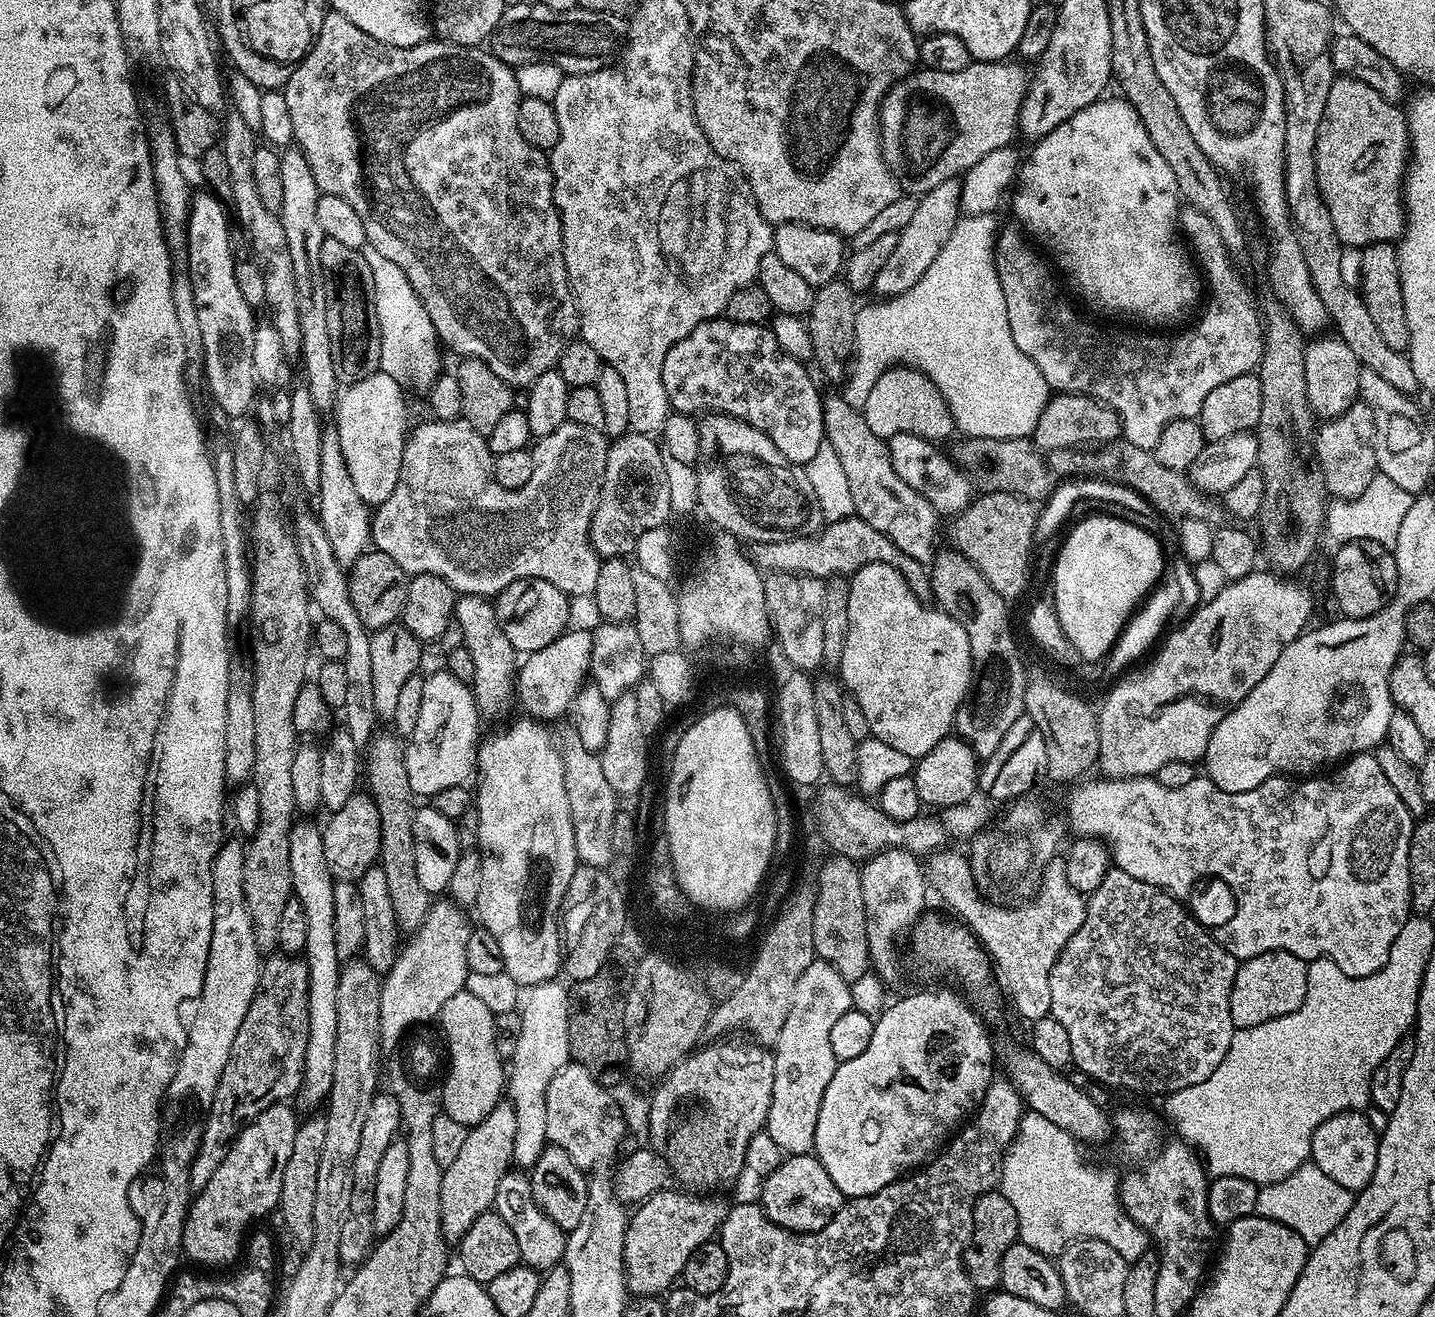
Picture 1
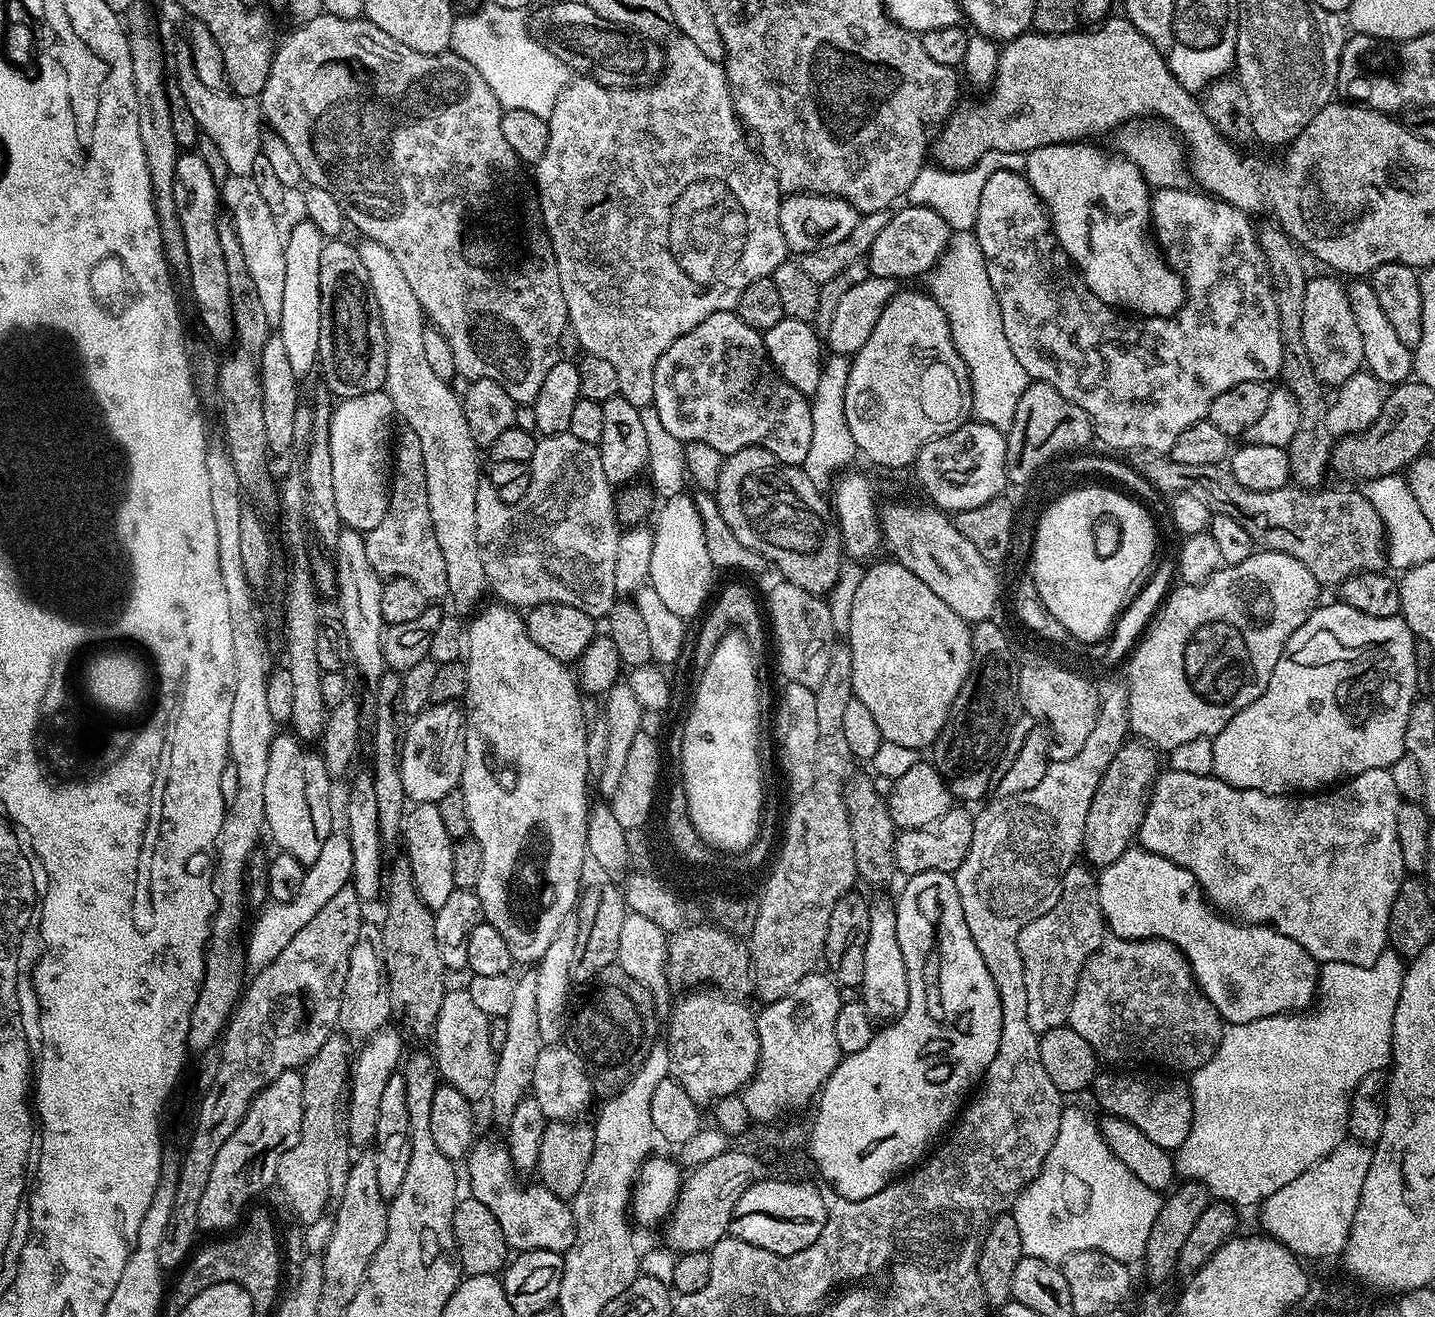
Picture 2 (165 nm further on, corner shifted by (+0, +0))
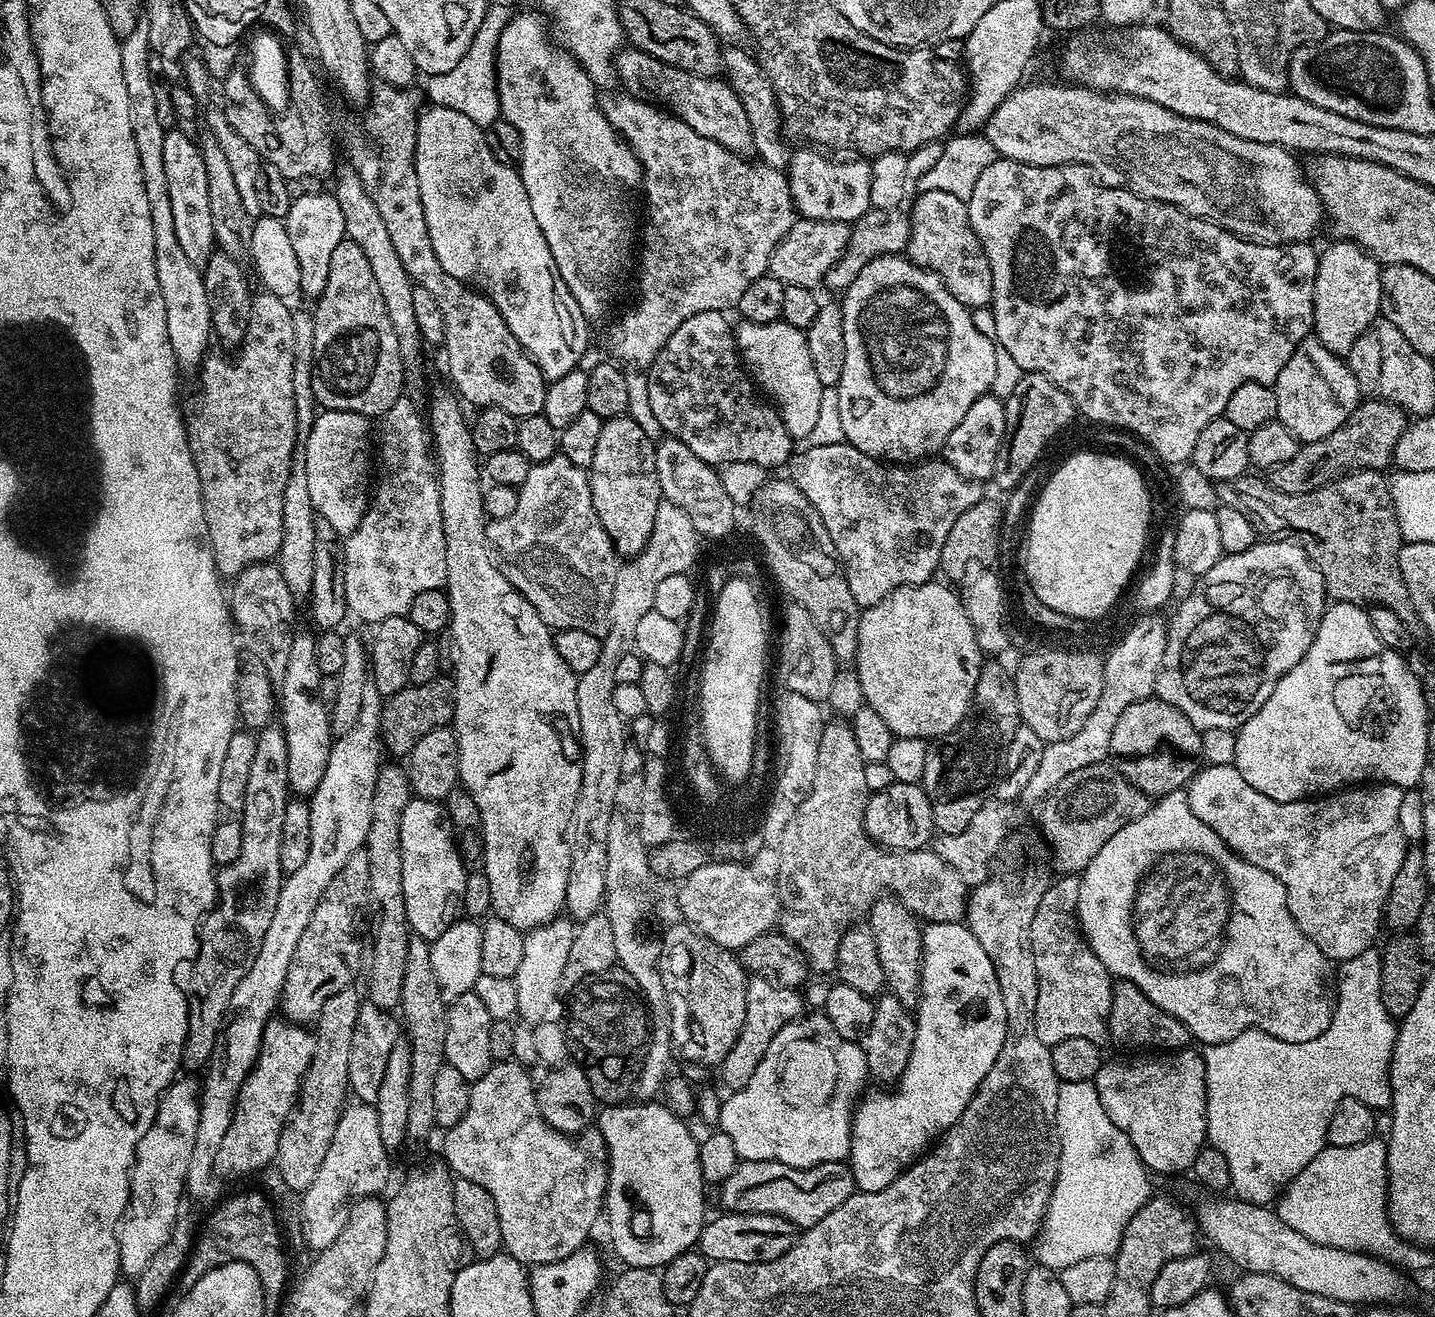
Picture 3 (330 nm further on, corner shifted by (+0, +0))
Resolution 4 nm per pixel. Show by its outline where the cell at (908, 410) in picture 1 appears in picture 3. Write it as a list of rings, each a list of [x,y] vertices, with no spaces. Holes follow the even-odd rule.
[[[897,254],[895,256],[879,256],[874,258],[862,268],[862,274],[854,278],[854,282],[843,289],[844,300],[839,301],[841,328],[844,331],[844,361],[842,362],[842,378],[836,383],[835,390],[838,394],[838,414],[842,417],[842,430],[844,439],[852,444],[862,454],[873,456],[881,462],[919,462],[925,458],[932,458],[943,449],[946,438],[966,418],[966,410],[978,402],[978,398],[989,395],[994,382],[994,370],[996,369],[996,349],[993,337],[987,332],[978,330],[972,321],[972,312],[950,294],[945,286],[944,279],[930,270],[920,268],[909,260],[907,255]]]

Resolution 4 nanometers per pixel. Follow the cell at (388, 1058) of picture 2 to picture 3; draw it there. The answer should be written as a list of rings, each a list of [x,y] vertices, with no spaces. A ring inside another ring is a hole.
[[[349,1103],[340,1116],[338,1130],[334,1130],[334,1142],[330,1142],[330,1150],[326,1150],[326,1158],[322,1158],[322,1166],[318,1166],[314,1182],[299,1197],[300,1232],[313,1253],[326,1250],[326,1246],[338,1238],[338,1230],[342,1230],[344,1225],[342,1213],[353,1200],[383,1193],[392,1172],[388,1160],[390,1153],[386,1146],[382,1146],[375,1107]]]

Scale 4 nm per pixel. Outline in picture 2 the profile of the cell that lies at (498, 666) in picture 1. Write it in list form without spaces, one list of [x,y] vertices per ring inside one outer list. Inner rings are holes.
[[[367,238],[357,243],[356,249],[366,269],[374,302],[378,302],[382,330],[386,330],[386,382],[383,391],[393,400],[395,415],[404,419],[403,423],[418,434],[426,474],[428,513],[434,538],[438,538],[438,550],[442,550],[446,562],[448,596],[456,603],[457,613],[471,613],[481,603],[479,600],[484,591],[487,593],[490,588],[488,575],[482,566],[480,532],[476,528],[476,503],[482,479],[481,453],[470,434],[458,392],[452,389],[449,381],[437,378],[426,363],[426,345],[422,342],[426,317],[394,254],[390,254],[382,242]]]

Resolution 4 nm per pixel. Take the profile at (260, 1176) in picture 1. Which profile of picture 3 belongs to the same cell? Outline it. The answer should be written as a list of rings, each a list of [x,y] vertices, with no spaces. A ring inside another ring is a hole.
[[[280,1020],[268,1021],[256,1064],[238,1094],[230,1130],[226,1130],[218,1158],[214,1158],[217,1177],[248,1176],[267,1164],[269,1167],[275,1161],[282,1130],[296,1111],[300,1084],[314,1058],[316,1038],[307,1027]]]

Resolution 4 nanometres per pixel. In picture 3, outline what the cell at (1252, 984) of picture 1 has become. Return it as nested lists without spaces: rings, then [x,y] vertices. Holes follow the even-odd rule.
[[[1183,791],[1159,797],[1149,806],[1146,814],[1122,826],[1122,830],[1118,830],[1118,834],[1114,834],[1114,838],[1110,838],[1110,842],[1106,842],[1102,850],[1098,850],[1098,854],[1086,865],[1079,879],[1076,919],[1079,920],[1080,931],[1102,962],[1102,966],[1111,977],[1117,981],[1129,980],[1134,986],[1138,986],[1138,990],[1142,990],[1142,994],[1146,994],[1146,998],[1150,998],[1150,1002],[1154,1002],[1154,1006],[1178,1018],[1178,1022],[1186,1026],[1193,1041],[1201,1040],[1201,1045],[1204,1046],[1221,1044],[1230,1042],[1230,1038],[1238,1038],[1238,1034],[1246,1030],[1257,1028],[1282,1042],[1297,1044],[1318,1038],[1330,1026],[1336,1009],[1338,987],[1333,961],[1329,960],[1326,954],[1322,954],[1322,950],[1318,950],[1318,946],[1314,946],[1314,942],[1310,942],[1310,938],[1302,934],[1298,922],[1294,922],[1294,914],[1286,902],[1286,886],[1282,886],[1282,882],[1278,882],[1278,878],[1274,878],[1270,870],[1262,870],[1262,866],[1246,862],[1236,852],[1227,848],[1218,838],[1218,834],[1214,834],[1214,830],[1210,830],[1210,826],[1206,826],[1202,818],[1195,816],[1194,810],[1190,810]]]

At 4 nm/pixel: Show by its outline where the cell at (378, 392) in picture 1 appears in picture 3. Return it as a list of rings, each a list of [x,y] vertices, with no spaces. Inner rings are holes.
[[[325,409],[317,415],[310,434],[304,438],[306,446],[304,448],[303,445],[302,455],[306,462],[306,483],[309,485],[310,500],[316,508],[317,515],[328,525],[333,526],[342,538],[347,538],[358,528],[370,503],[370,478],[367,478],[370,470],[370,442],[367,439],[370,424],[369,417],[354,414],[353,411]]]

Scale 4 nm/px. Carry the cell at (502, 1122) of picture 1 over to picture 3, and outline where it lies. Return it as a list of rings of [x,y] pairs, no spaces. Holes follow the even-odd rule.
[[[568,918],[547,920],[542,926],[531,929],[524,937],[522,946],[522,962],[515,974],[518,986],[518,1010],[516,1016],[521,1021],[535,1026],[541,1020],[549,1019],[556,1008],[556,999],[562,996],[560,983],[562,970],[566,970],[566,958],[570,954],[570,946],[574,946],[577,925]]]

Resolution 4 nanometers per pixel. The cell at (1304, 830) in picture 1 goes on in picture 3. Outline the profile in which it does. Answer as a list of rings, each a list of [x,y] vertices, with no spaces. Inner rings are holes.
[[[1208,764],[1201,767],[1186,785],[1186,799],[1190,810],[1194,810],[1194,815],[1202,818],[1202,822],[1206,822],[1206,826],[1210,826],[1210,830],[1214,830],[1214,834],[1218,834],[1220,841],[1232,852],[1236,852],[1243,860],[1254,866],[1262,866],[1262,870],[1270,870],[1270,874],[1274,874],[1274,878],[1278,878],[1278,882],[1286,886],[1286,902],[1294,914],[1294,922],[1298,922],[1302,934],[1306,934],[1306,938],[1310,938],[1310,942],[1314,942],[1314,946],[1318,946],[1318,950],[1322,950],[1322,954],[1326,954],[1333,962],[1358,958],[1358,954],[1362,954],[1377,943],[1376,935],[1379,934],[1380,924],[1382,928],[1384,920],[1384,903],[1390,894],[1390,886],[1394,886],[1394,874],[1398,874],[1398,866],[1402,866],[1402,858],[1406,851],[1402,826],[1398,826],[1398,810],[1402,807],[1404,794],[1405,789],[1393,784],[1376,782],[1371,786],[1352,786],[1347,790],[1337,790],[1319,798],[1278,802],[1274,798],[1266,798],[1266,794],[1258,794],[1258,790],[1254,790],[1254,786],[1250,786],[1250,782],[1246,782],[1246,778],[1242,778],[1239,770],[1230,764]]]

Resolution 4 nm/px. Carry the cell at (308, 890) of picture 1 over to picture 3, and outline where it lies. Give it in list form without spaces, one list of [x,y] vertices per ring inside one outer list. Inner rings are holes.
[[[297,631],[293,635],[286,674],[278,681],[278,723],[286,734],[288,786],[296,794],[311,794],[318,782],[322,782],[334,739],[330,708],[319,696],[321,674],[314,654],[315,641],[313,633]]]

